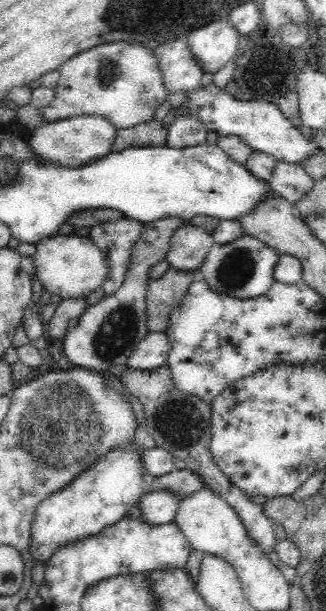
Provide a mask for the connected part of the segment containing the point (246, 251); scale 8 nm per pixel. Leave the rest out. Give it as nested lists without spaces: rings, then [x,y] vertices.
[[[245,235],[238,241],[225,246],[214,245],[202,261],[198,273],[200,278],[205,280],[215,293],[227,294],[239,299],[259,297],[274,282],[273,268],[277,258],[279,258],[277,251],[262,244],[259,239]]]

